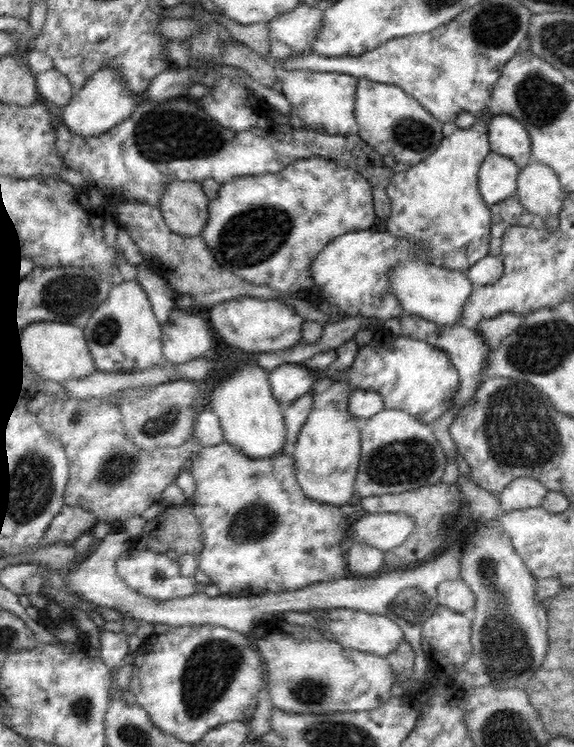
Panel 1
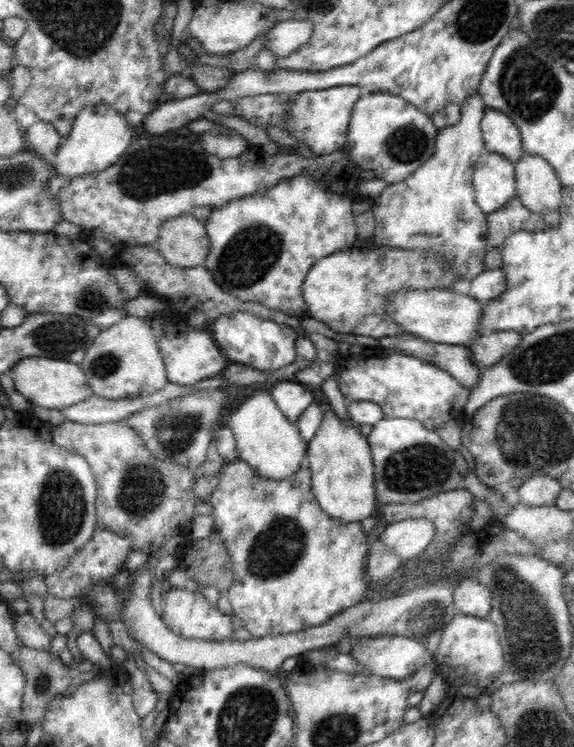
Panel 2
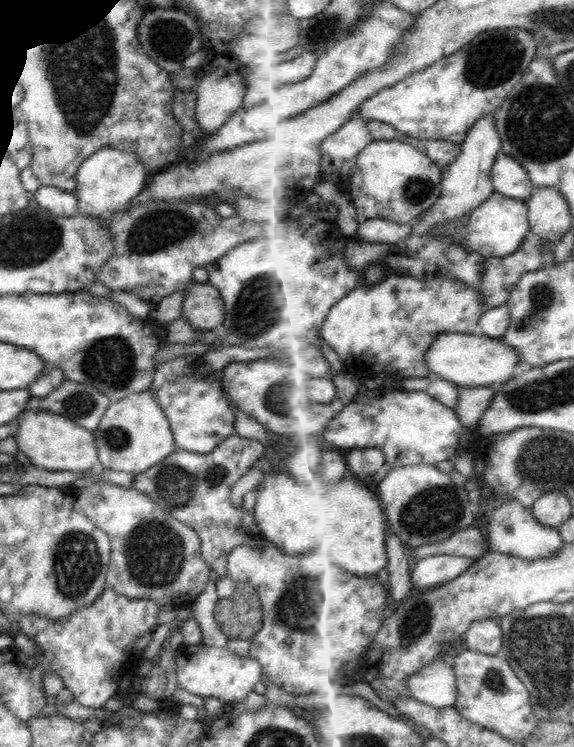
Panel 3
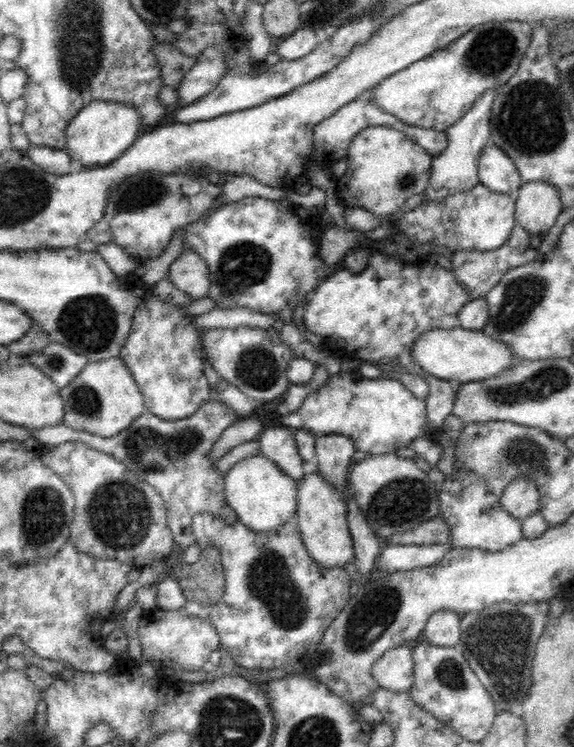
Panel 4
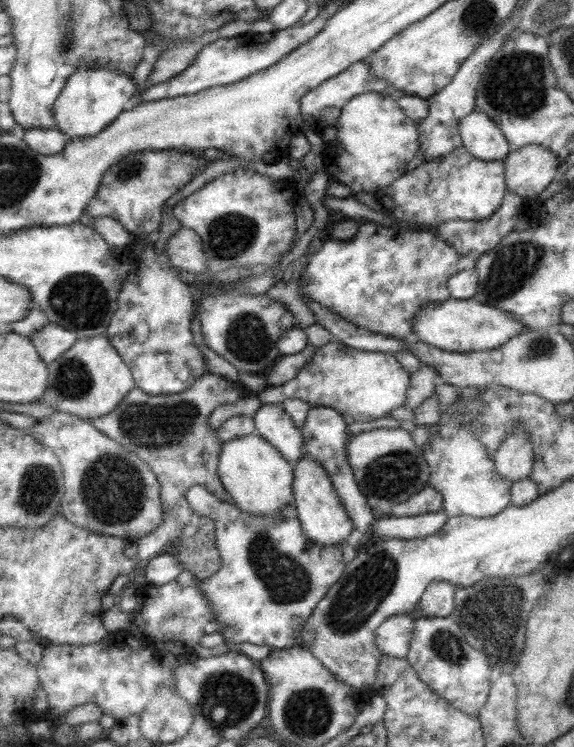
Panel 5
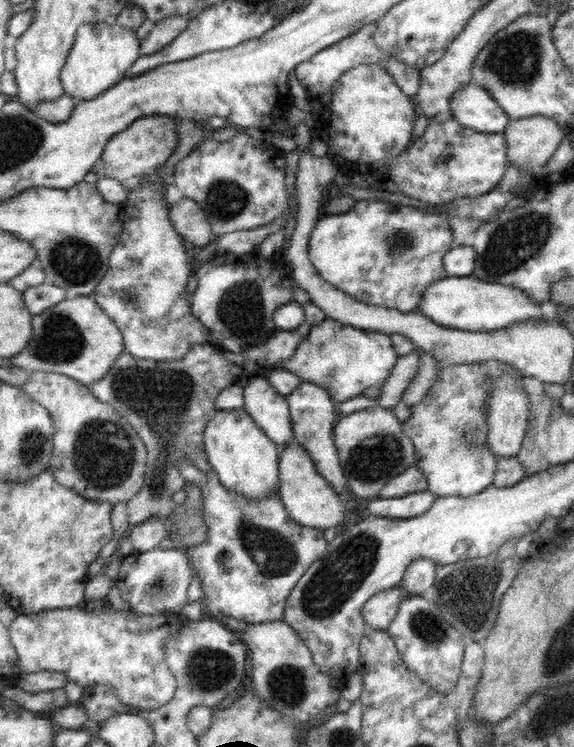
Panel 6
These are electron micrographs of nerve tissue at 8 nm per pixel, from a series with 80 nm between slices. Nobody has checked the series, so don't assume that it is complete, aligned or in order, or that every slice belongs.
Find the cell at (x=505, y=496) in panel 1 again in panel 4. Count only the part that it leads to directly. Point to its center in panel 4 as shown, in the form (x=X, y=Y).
(x=520, y=499)

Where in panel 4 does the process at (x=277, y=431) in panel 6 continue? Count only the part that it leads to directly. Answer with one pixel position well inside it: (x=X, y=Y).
(x=276, y=443)

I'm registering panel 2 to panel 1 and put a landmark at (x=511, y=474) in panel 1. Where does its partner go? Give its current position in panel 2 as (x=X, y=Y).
(x=525, y=477)

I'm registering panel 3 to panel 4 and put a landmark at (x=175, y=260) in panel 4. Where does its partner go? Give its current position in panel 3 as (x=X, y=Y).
(x=194, y=296)

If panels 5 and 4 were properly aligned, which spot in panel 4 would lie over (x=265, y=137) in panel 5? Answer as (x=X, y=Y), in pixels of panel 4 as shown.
(x=278, y=164)

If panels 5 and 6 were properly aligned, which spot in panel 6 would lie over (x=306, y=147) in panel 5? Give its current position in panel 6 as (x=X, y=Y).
(x=300, y=118)

